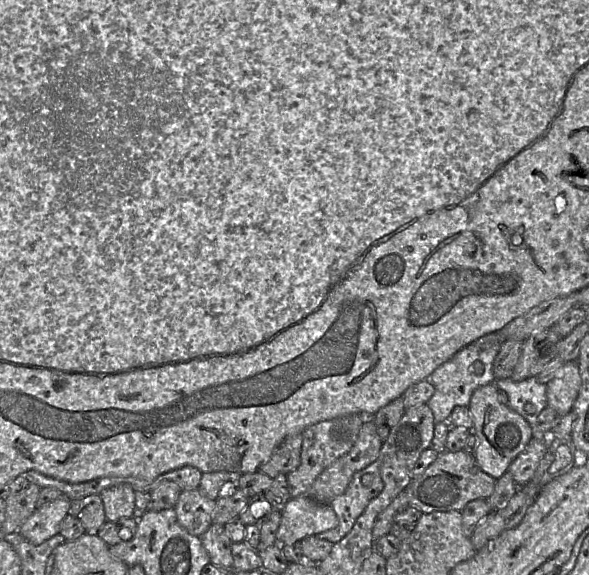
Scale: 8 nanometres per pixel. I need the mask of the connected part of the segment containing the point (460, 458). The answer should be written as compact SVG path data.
M463 449L456 452L445 451L438 455L437 459L419 476L415 477L406 486L409 505L419 509L422 513L439 511L462 511L465 506L477 499L487 499L493 493L496 480L481 470L474 455L465 452Z

